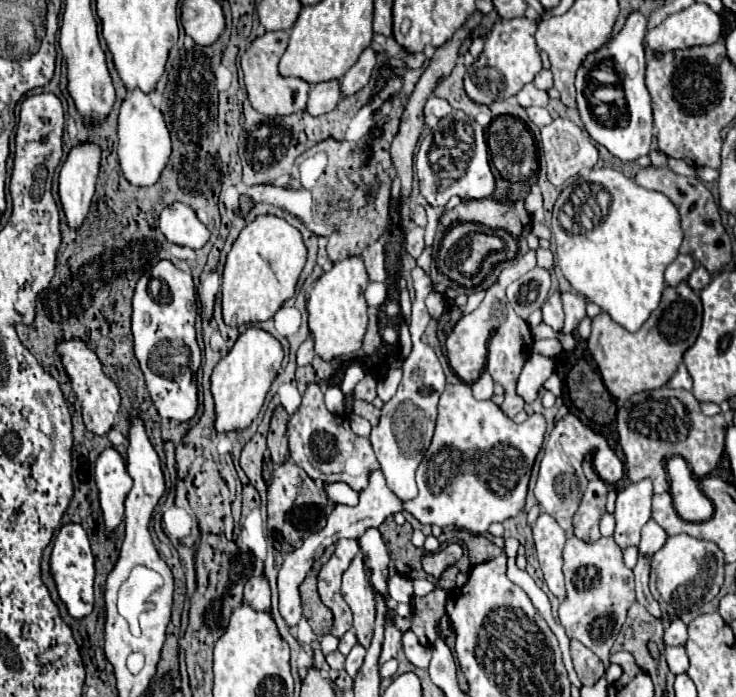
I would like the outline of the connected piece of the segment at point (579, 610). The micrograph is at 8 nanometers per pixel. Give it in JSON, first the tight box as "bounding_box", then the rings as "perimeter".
{"bounding_box":[560,535,636,667],"perimeter":[[[570,535],[562,557],[568,597],[560,603],[560,623],[564,625],[568,637],[582,641],[608,667],[610,649],[626,621],[630,605],[636,599],[634,573],[624,565],[622,549],[616,545],[614,537],[600,537],[598,541],[586,543]]]}

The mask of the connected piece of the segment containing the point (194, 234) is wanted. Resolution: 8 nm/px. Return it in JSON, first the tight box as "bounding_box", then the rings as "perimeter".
{"bounding_box":[160,203,210,249],"perimeter":[[[174,203],[162,211],[160,229],[168,241],[190,249],[200,249],[210,239],[206,225],[200,223],[192,207],[184,203]]]}

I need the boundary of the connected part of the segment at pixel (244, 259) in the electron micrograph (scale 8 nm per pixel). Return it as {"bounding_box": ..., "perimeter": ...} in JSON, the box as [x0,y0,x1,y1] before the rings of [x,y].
{"bounding_box":[222,215,306,325],"perimeter":[[[258,215],[236,237],[222,275],[222,313],[226,325],[260,323],[294,295],[294,287],[306,263],[302,233],[276,215]]]}

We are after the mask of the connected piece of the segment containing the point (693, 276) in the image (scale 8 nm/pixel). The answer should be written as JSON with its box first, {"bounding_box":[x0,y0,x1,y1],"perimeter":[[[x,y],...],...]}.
{"bounding_box":[688,265,710,293],"perimeter":[[[698,265],[692,273],[690,273],[690,277],[688,277],[688,285],[696,291],[696,293],[700,293],[708,283],[710,283],[710,273],[702,267],[702,265]]]}

